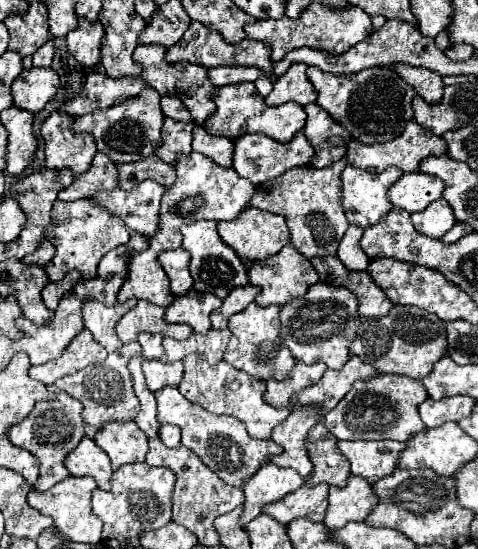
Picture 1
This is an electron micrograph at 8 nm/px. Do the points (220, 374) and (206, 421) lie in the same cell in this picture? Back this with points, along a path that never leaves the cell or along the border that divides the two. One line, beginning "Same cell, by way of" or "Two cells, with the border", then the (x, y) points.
Two cells, with the border (178, 386), (182, 396), (185, 396), (190, 402), (201, 405), (204, 410), (217, 415), (233, 416), (241, 420), (252, 438), (271, 439)

